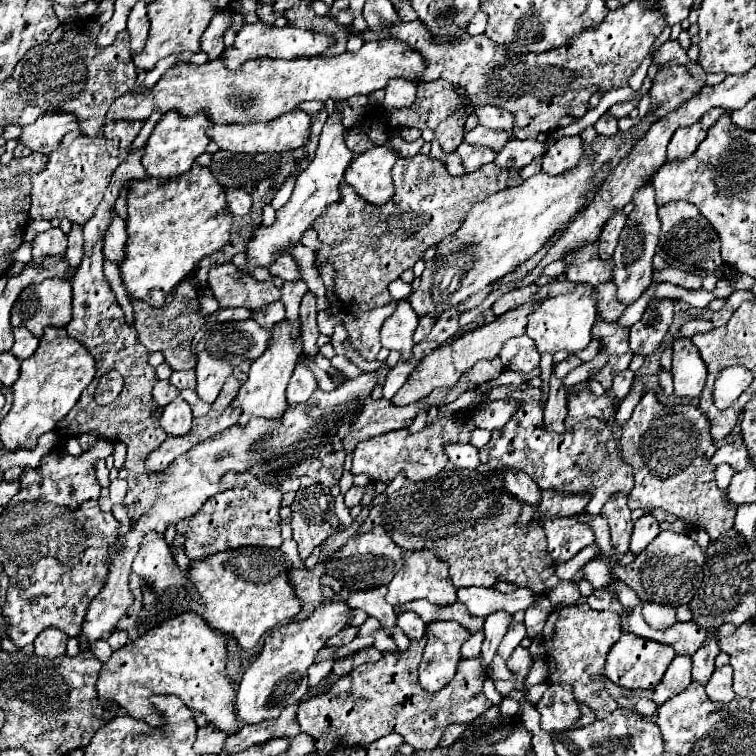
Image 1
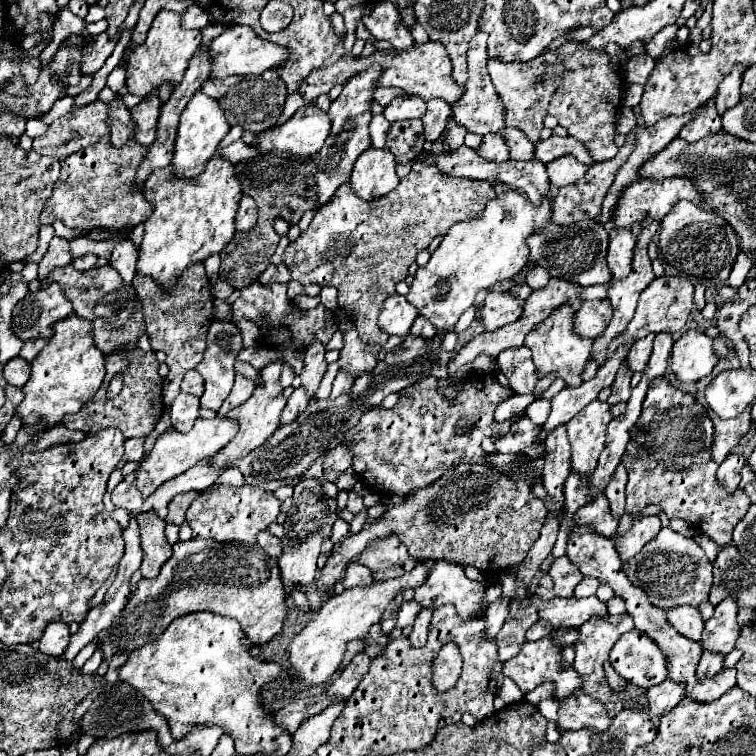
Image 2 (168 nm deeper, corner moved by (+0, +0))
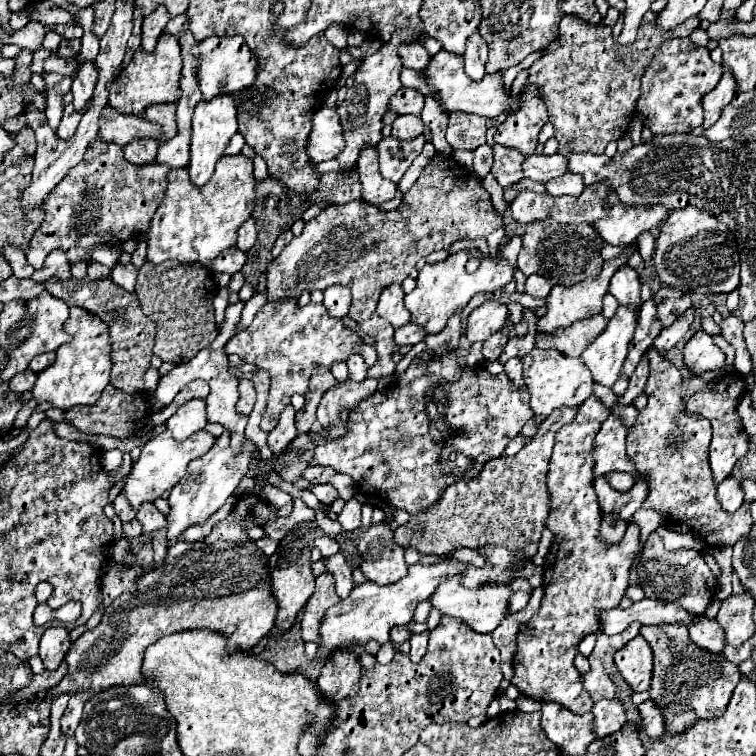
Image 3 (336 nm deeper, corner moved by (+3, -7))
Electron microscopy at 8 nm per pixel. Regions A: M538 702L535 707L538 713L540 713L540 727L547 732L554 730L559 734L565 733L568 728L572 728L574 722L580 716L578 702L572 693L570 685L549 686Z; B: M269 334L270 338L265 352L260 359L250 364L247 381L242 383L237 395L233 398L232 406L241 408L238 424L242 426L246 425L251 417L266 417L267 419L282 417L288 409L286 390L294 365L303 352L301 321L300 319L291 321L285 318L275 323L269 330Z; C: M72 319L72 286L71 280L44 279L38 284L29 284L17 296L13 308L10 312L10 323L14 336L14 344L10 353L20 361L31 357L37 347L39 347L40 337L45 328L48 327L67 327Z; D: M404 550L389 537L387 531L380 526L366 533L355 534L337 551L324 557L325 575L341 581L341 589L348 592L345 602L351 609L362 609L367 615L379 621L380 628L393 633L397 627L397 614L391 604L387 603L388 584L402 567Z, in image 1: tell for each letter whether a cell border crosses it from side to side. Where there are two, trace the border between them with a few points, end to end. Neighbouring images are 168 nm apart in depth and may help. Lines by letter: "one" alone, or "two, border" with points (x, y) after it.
A: one
B: one
C: two, border (12, 326), (24, 326), (39, 338)
D: two, border (387, 586), (381, 585), (375, 588), (366, 588), (363, 591), (354, 591), (348, 594)

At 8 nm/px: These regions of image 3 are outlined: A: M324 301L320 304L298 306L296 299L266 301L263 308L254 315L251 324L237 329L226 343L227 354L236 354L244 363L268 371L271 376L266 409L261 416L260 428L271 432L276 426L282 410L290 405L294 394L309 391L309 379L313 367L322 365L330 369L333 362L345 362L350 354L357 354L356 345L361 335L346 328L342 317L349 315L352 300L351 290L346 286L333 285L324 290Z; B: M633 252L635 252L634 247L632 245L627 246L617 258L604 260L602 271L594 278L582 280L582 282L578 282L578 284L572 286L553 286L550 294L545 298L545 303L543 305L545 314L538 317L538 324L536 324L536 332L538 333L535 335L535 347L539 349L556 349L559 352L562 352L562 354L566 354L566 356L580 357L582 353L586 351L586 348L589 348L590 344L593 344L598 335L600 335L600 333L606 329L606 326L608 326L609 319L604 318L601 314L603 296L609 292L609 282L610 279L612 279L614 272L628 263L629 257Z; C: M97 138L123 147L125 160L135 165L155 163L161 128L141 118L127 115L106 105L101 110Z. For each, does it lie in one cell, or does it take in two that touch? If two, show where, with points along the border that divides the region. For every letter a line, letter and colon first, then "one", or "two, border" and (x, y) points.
A: two, border (320, 303), (330, 315), (340, 319)
B: two, border (600, 313), (579, 319), (567, 327), (549, 333), (538, 333)
C: two, border (158, 141), (155, 138), (148, 137), (135, 138), (123, 147)

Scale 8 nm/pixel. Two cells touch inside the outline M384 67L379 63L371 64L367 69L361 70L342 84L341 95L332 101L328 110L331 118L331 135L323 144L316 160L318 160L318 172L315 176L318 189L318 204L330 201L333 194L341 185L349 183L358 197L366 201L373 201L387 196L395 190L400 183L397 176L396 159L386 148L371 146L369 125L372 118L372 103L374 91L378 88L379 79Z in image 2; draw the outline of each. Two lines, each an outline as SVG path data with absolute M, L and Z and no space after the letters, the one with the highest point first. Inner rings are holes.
M379 63L371 64L367 69L361 70L349 80L342 84L341 95L332 101L328 110L331 118L331 135L323 144L316 160L318 160L318 172L315 176L316 187L318 189L318 204L330 201L333 194L341 185L347 183L351 177L355 161L360 153L371 146L369 125L372 118L372 103L374 102L374 91L378 88L379 79L384 71L384 67Z
M370 146L365 149L363 153L360 153L357 161L355 161L348 183L358 197L366 201L380 199L381 197L387 196L388 193L393 192L400 183L400 178L397 176L397 173L395 173L397 164L394 155L386 148Z

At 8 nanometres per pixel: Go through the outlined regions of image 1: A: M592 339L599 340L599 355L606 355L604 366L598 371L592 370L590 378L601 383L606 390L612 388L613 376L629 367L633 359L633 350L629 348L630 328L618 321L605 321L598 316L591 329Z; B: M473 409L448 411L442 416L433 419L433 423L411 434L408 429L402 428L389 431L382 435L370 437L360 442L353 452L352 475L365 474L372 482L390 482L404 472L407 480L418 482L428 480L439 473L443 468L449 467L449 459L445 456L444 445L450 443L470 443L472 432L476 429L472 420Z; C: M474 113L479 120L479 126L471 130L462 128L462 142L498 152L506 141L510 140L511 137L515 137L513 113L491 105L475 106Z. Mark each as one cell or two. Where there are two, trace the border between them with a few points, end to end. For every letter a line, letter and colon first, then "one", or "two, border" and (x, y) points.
A: one
B: one
C: two, border (479, 126), (482, 125), (504, 131), (510, 137)

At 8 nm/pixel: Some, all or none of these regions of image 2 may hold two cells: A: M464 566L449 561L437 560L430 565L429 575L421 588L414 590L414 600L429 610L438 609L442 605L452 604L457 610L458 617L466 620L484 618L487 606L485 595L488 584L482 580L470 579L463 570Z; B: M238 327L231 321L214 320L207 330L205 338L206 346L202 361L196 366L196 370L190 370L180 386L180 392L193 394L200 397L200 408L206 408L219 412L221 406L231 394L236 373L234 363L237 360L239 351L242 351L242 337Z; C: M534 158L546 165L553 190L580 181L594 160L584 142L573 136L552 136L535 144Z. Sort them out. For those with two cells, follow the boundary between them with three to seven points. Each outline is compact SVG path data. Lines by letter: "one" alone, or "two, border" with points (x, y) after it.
A: one
B: two, border (197, 370), (204, 383), (204, 389), (200, 397)
C: two, border (546, 165), (559, 156), (571, 155), (588, 166)

